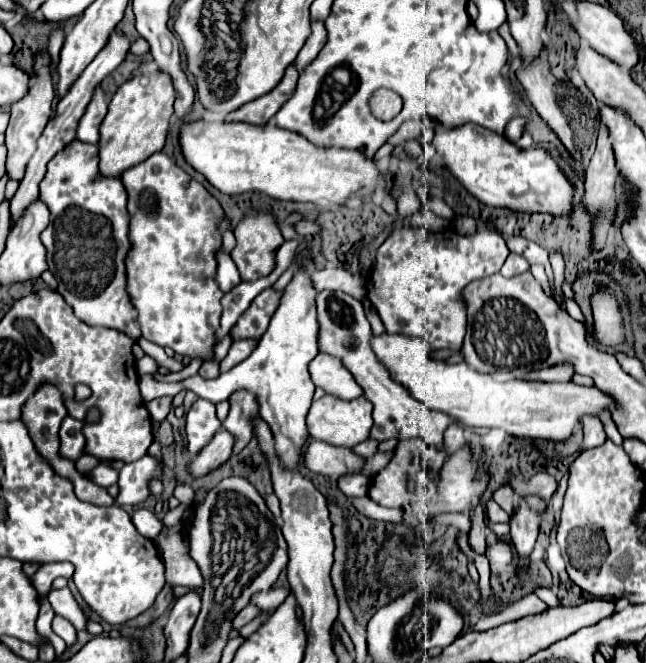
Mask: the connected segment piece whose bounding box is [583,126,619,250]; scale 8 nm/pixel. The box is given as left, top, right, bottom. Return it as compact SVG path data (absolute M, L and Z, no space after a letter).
M599 128L597 138L597 150L591 158L591 164L585 172L585 194L583 204L591 214L597 216L593 226L593 238L595 238L595 250L605 246L607 230L611 226L613 214L615 214L615 180L617 180L617 164L613 158L613 144L609 140L609 130Z

